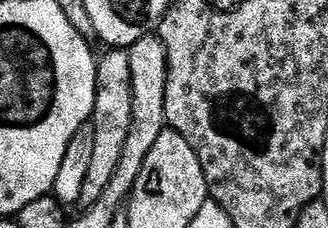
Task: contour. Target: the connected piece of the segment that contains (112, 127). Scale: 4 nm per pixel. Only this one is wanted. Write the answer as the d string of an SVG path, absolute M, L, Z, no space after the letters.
M121 48L107 50L104 56L98 57L95 69L97 70L97 90L89 124L93 128L94 151L77 203L80 209L93 206L97 198L105 194L105 186L109 186L113 174L117 174L117 165L121 163L121 153L125 150L125 141L129 138L129 126L133 122L133 82L132 75L129 74L127 51Z

